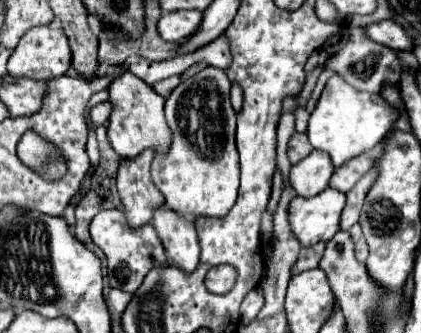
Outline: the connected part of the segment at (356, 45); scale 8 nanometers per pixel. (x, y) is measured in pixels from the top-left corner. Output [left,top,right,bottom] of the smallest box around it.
[326,28,404,94]

